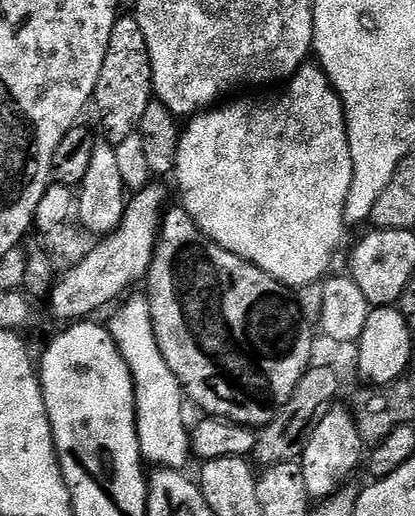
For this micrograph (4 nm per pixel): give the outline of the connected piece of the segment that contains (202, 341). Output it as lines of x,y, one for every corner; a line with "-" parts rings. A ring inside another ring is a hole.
170,208
165,211
160,241
157,250
154,251
154,264
150,267
148,275
149,282
148,297
150,300
150,315
154,321
154,335
168,368
172,368
176,380
182,386
183,395
189,401
191,398
203,410
201,412
203,415
224,418
251,428
261,428
268,425
274,419
274,415
280,412
280,408
284,408
284,404
288,404
292,392
296,392
296,386
300,384
300,380
315,361
315,327
310,320
303,316
301,308
298,306
297,297
281,282
277,282
275,278
268,276
260,268
256,268
251,262
246,262
240,256
236,256
232,252
220,248
215,242
211,242
195,226
194,221
188,216
188,212
181,208
175,208
175,210

